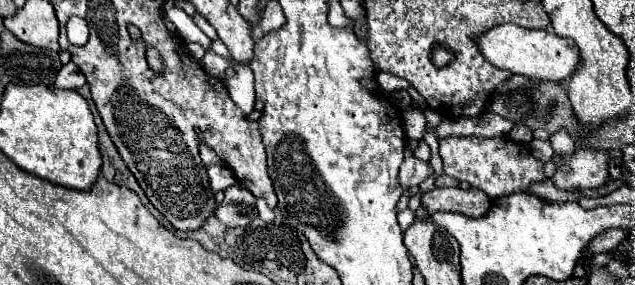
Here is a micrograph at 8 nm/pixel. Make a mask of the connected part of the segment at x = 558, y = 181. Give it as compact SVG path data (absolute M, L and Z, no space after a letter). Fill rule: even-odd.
M577 148L573 156L563 154L563 158L557 164L553 182L557 188L583 196L585 190L607 184L607 180L609 180L607 162L609 162L607 152L579 152L579 148ZM561 164L567 164L571 168L571 172L563 174Z

